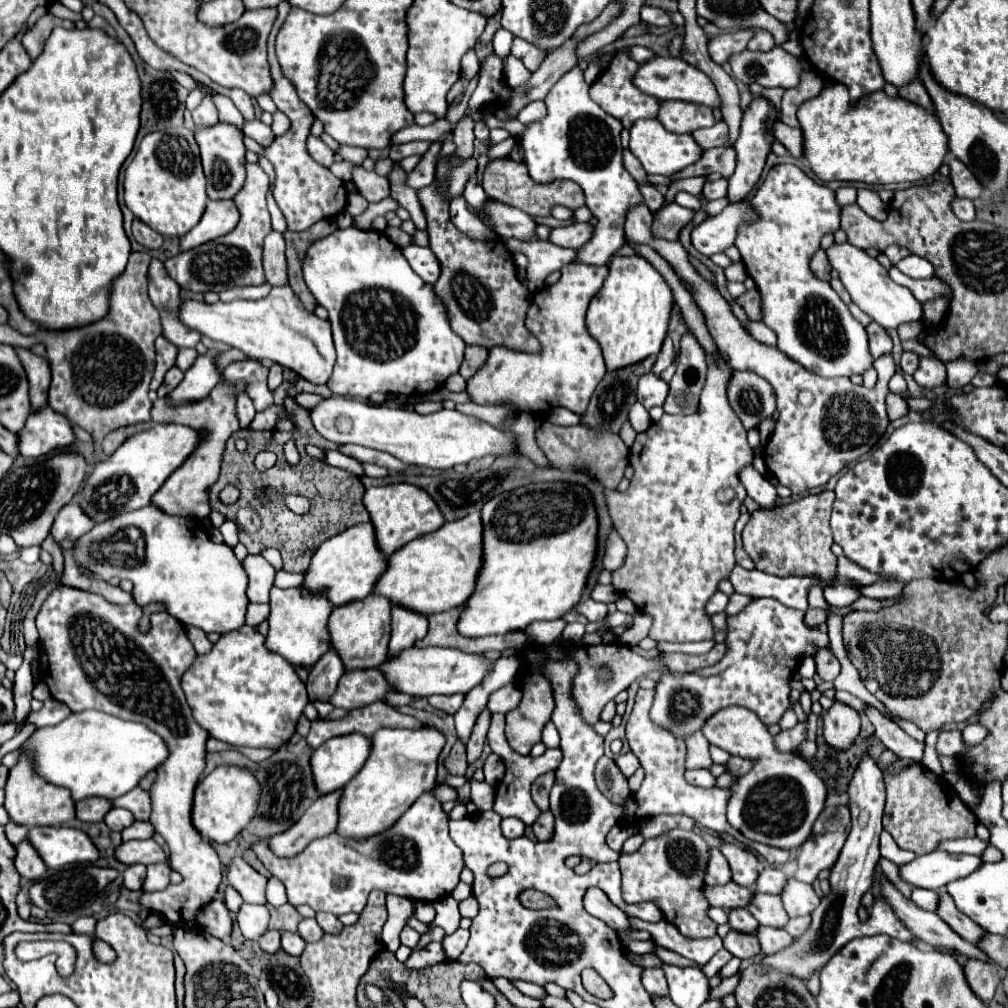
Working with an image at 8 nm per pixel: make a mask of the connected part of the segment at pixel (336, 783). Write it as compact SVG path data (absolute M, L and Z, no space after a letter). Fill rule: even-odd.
M360 732L326 740L322 748L312 754L312 772L320 794L344 788L370 756L372 740Z

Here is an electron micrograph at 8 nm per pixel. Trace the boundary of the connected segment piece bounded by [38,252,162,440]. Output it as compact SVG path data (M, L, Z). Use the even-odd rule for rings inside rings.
M146 252L130 254L126 272L114 282L106 320L78 330L38 334L38 342L46 346L46 360L52 374L48 392L50 408L90 432L94 440L102 440L124 426L152 422L148 384L154 372L154 340L162 334L162 326L146 288L150 260Z

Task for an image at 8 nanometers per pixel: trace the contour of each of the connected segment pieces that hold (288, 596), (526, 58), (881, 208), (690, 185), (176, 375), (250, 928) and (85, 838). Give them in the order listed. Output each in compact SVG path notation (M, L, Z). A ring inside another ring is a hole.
M272 588L270 590L270 632L266 636L266 646L284 656L294 666L312 666L322 654L330 650L330 632L328 616L332 612L332 602L326 598L326 592L308 592L306 588Z
M514 38L512 54L514 54L514 56L520 56L520 60L524 62L524 66L526 66L530 72L534 72L534 70L542 64L542 60L548 56L546 50L536 48L534 44L530 44L530 42L522 40L522 38Z
M858 190L858 200L856 204L868 214L868 216L874 216L874 220L878 222L884 222L886 216L888 216L888 204L884 204L880 200L880 196L872 190Z
M699 176L693 178L686 178L672 183L668 187L668 191L665 194L664 205L668 205L674 202L676 194L680 191L686 191L698 199L702 195L703 185L706 182L706 176Z
M170 368L168 372L166 372L166 376L164 376L164 382L162 382L162 386L156 390L158 392L158 398L164 398L174 386L178 386L178 382L182 380L182 376L184 376L184 372L180 370L180 368Z
M242 904L238 912L238 926L244 934L244 938L260 938L268 930L268 908L258 904Z
M36 826L28 834L34 848L48 868L62 868L66 864L96 862L100 858L98 848L90 836L78 828L66 826Z

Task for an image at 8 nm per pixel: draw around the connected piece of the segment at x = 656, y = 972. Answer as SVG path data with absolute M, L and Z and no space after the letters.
M646 968L642 982L644 982L644 988L650 992L650 996L654 998L668 996L668 984L662 968Z

